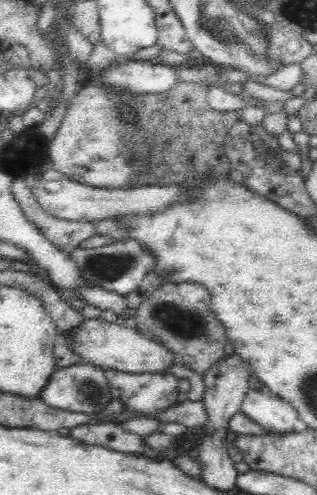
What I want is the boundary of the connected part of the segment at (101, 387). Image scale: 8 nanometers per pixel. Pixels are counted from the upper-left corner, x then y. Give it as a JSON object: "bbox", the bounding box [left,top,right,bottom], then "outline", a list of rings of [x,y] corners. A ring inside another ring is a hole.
{"bbox":[40,363,111,415],"outline":[[[79,363],[56,370],[43,389],[40,400],[52,408],[89,415],[104,410],[111,403],[110,392],[111,384],[102,369],[92,364]]]}

